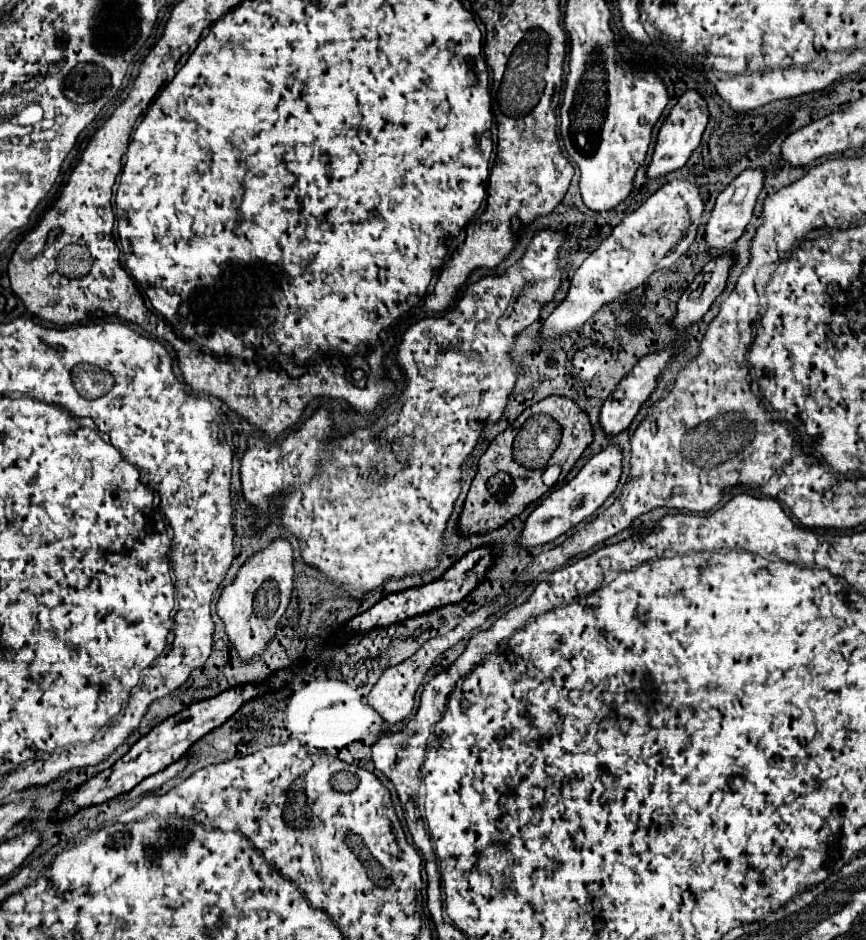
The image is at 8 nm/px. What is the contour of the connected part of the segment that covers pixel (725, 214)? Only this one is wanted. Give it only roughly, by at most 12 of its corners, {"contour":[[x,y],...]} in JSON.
{"contour":[[745,169],[717,197],[707,245],[731,249],[751,221],[763,169]]}

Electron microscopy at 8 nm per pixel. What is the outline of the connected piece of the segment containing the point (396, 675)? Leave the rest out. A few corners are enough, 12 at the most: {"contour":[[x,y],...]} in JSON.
{"contour":[[465,619],[445,637],[389,667],[369,705],[389,725],[413,709],[415,691],[443,651],[465,639]]}

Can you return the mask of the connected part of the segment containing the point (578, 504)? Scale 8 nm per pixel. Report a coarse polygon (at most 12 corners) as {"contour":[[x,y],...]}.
{"contour":[[607,445],[531,511],[521,547],[545,545],[615,491],[621,447]]}

